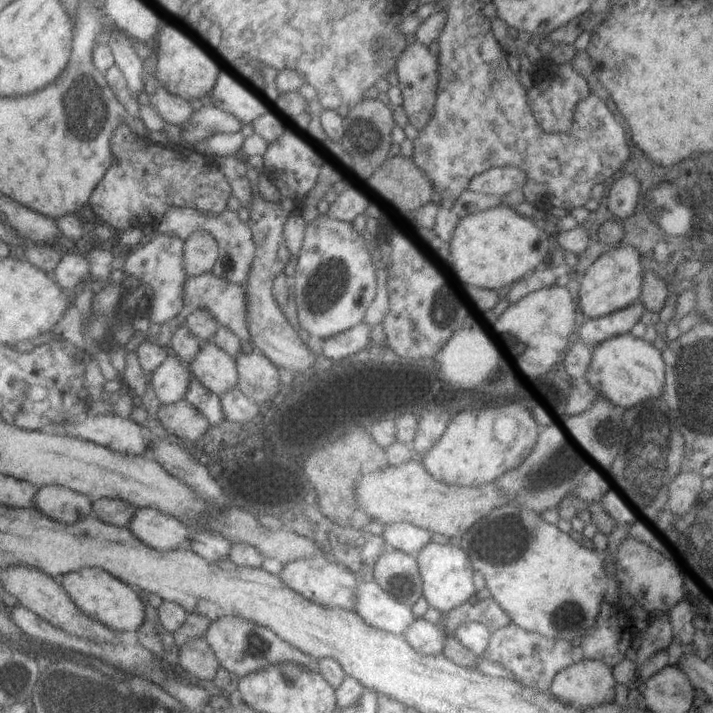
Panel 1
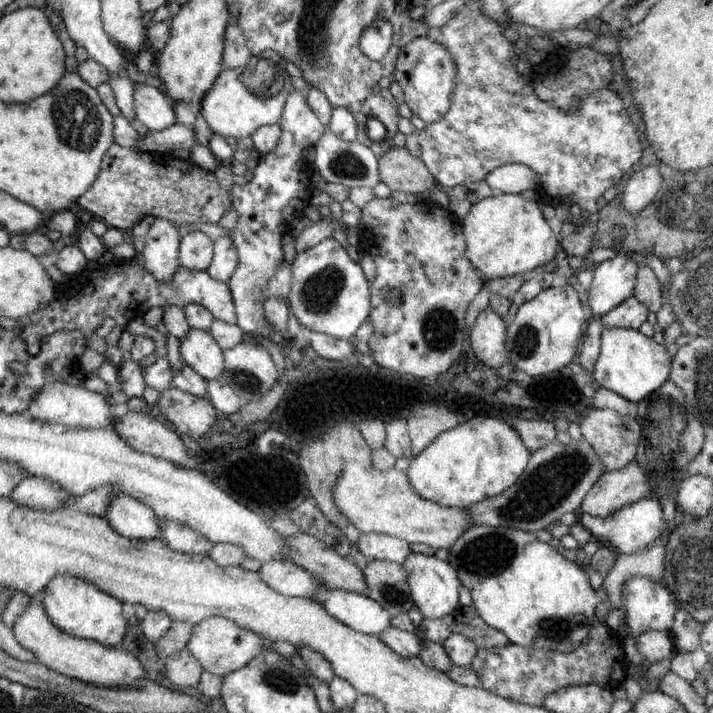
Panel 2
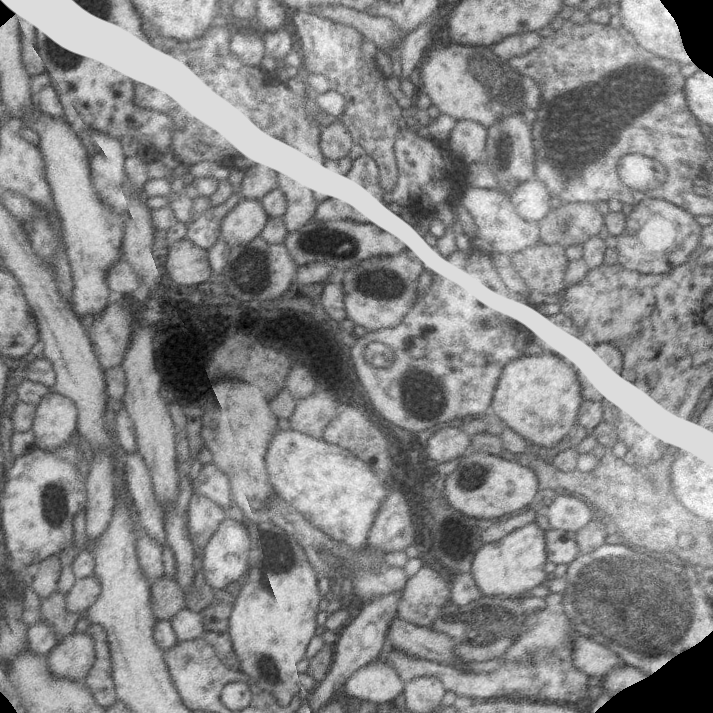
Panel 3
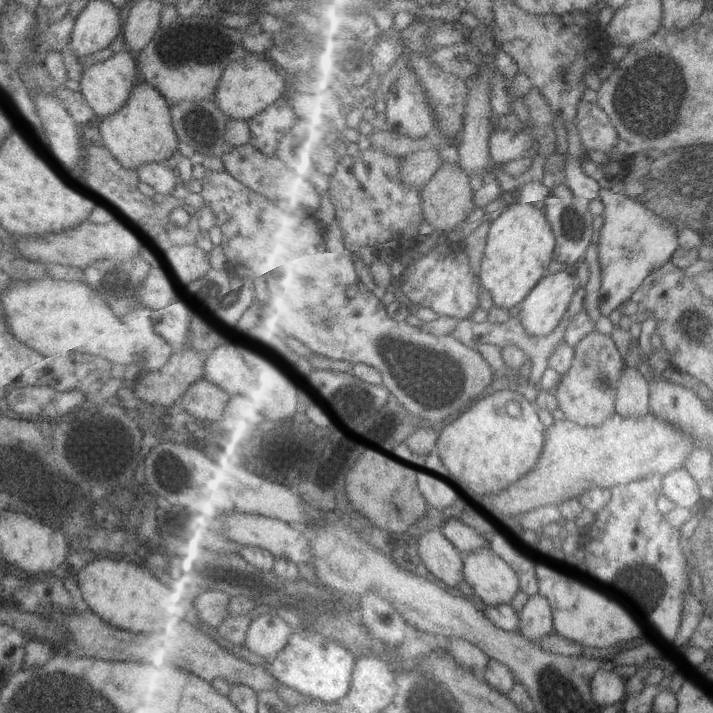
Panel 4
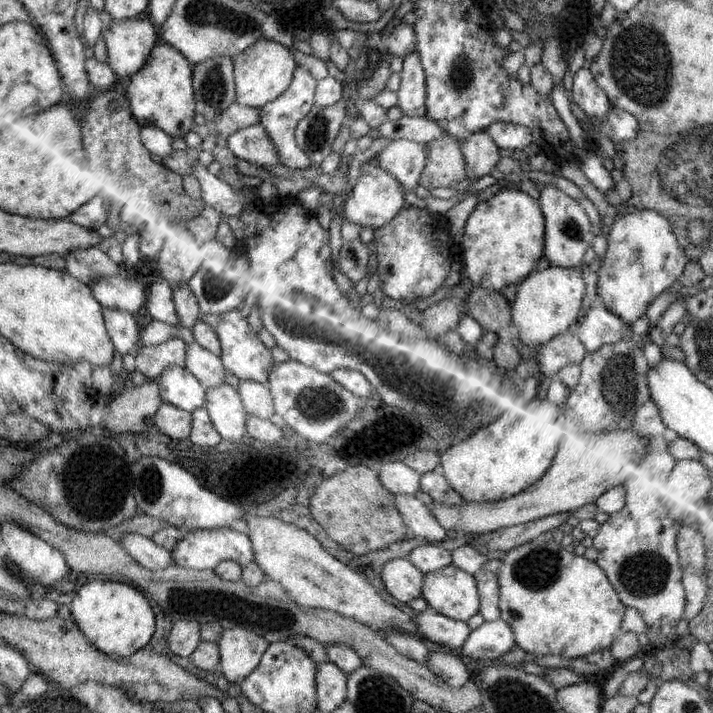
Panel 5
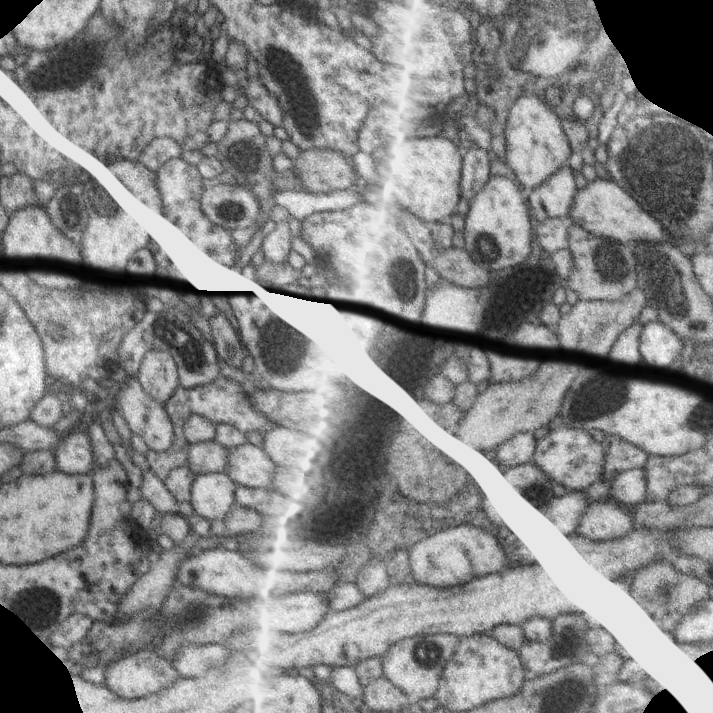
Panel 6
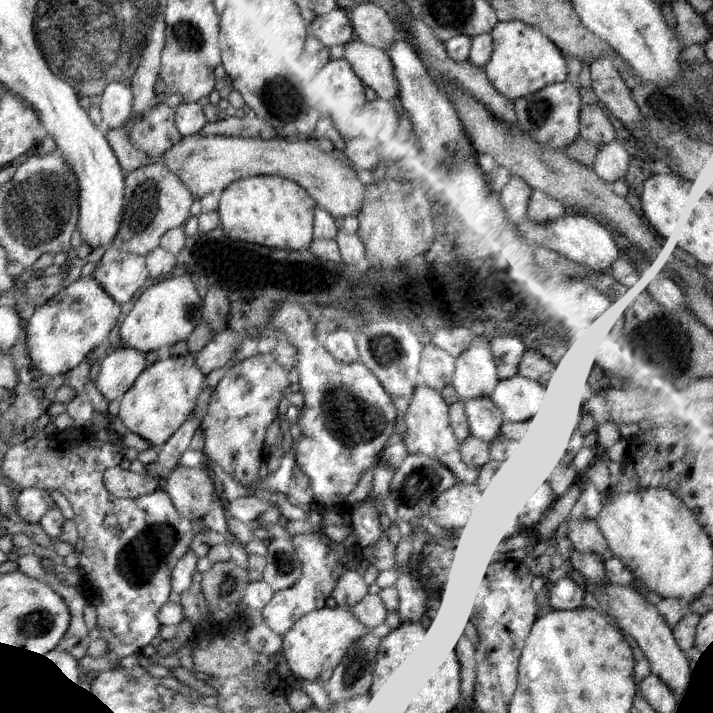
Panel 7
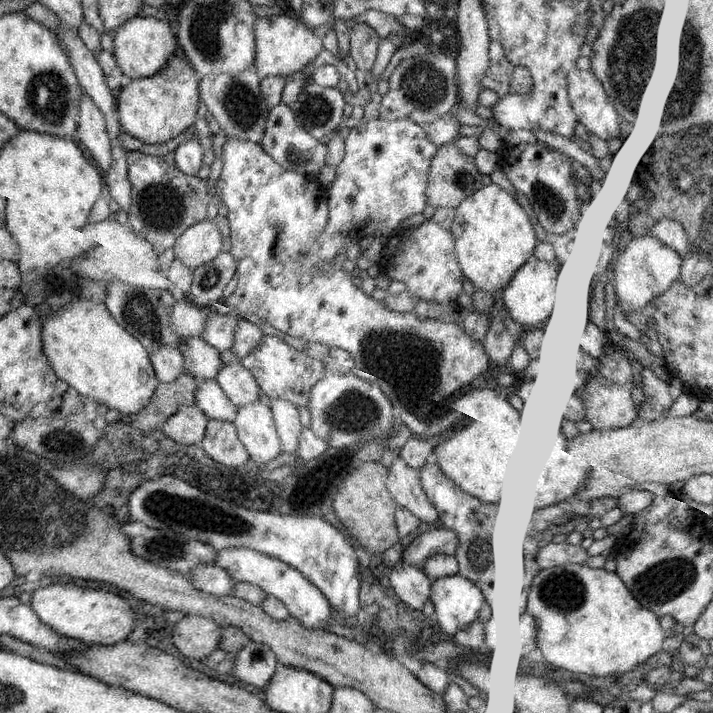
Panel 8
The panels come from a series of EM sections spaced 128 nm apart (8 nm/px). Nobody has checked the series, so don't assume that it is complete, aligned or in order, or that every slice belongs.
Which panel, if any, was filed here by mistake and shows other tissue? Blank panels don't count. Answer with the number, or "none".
none

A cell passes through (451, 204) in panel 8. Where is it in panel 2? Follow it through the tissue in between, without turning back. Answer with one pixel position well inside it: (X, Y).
(403, 171)

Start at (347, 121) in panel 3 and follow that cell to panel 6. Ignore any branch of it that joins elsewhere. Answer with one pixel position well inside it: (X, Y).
(82, 332)

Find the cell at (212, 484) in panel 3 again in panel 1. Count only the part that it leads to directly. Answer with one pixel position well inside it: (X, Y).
(404, 537)

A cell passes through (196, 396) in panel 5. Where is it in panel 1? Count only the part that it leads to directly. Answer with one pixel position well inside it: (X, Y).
(172, 379)

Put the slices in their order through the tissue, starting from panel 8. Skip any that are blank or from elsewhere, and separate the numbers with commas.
8, 4, 5, 7, 6, 1, 2, 3

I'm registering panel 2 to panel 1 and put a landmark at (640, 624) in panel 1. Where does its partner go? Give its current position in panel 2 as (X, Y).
(636, 652)

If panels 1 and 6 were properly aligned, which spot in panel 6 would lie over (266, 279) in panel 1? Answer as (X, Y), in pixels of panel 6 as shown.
(226, 362)

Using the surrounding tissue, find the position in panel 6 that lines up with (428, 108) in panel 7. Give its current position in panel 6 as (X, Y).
(497, 559)

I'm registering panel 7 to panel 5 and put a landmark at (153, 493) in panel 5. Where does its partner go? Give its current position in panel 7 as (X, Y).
(591, 311)

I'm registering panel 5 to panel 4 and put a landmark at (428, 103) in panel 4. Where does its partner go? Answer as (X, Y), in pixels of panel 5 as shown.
(440, 90)

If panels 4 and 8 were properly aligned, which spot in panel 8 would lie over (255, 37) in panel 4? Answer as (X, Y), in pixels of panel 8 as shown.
(283, 2)

